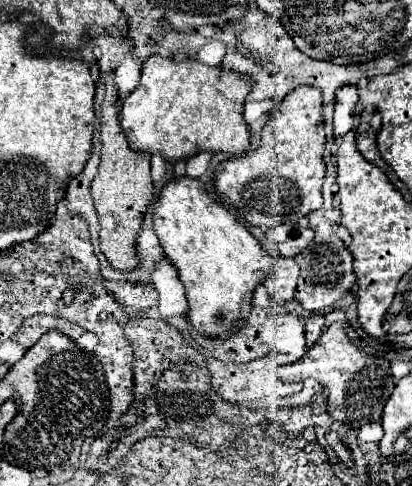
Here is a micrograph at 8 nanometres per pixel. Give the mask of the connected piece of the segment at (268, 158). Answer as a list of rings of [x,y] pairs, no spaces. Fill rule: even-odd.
[[[299,86],[291,90],[265,122],[259,148],[241,158],[223,162],[221,172],[217,170],[217,192],[225,196],[233,208],[245,212],[245,220],[251,226],[259,226],[267,232],[275,224],[295,224],[299,218],[321,208],[321,184],[325,176],[321,104],[319,88]]]

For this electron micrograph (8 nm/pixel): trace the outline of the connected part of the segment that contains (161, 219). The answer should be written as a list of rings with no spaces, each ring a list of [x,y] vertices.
[[[187,176],[179,180],[171,180],[163,190],[159,200],[155,202],[155,214],[153,214],[153,230],[159,238],[159,244],[165,252],[165,256],[171,260],[171,264],[179,272],[179,280],[185,286],[185,294],[189,300],[189,322],[191,326],[203,336],[203,338],[215,338],[215,340],[227,340],[231,332],[237,332],[239,326],[243,326],[243,320],[247,320],[251,312],[251,300],[253,294],[265,278],[273,274],[275,258],[265,254],[261,244],[247,232],[243,224],[235,220],[233,214],[229,214],[223,206],[219,206],[215,200],[209,198],[203,184],[199,180],[191,180]]]

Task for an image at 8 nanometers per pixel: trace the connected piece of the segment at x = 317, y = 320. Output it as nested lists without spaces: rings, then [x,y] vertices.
[[[315,316],[315,318],[309,318],[307,320],[307,326],[305,326],[305,338],[307,338],[307,348],[311,348],[317,338],[321,336],[323,332],[323,318],[321,316]]]

